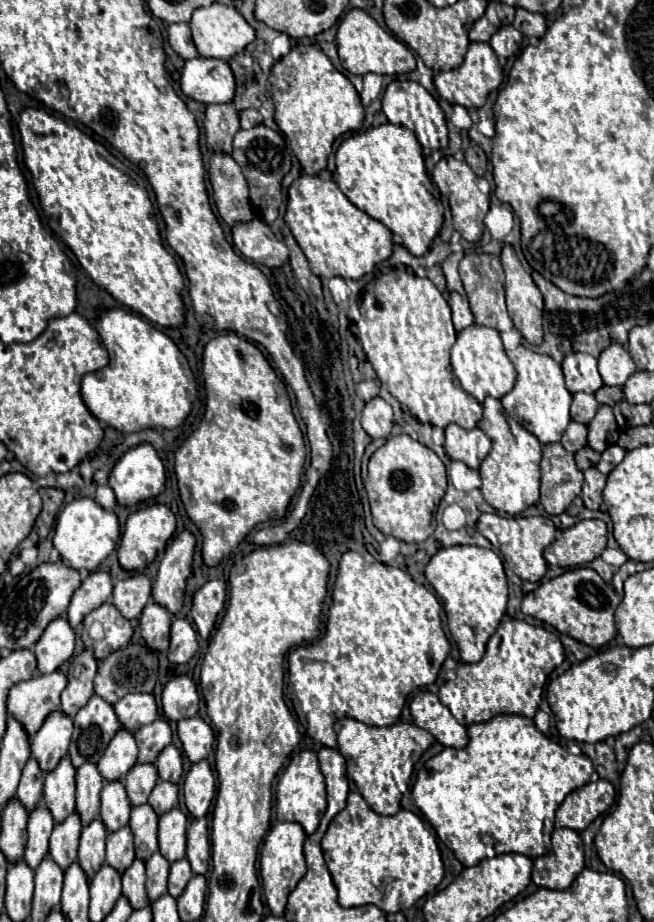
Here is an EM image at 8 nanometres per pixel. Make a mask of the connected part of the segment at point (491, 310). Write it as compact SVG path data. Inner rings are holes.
M485 253L465 255L465 259L459 263L459 275L463 279L463 287L465 287L465 293L469 297L471 311L475 315L475 325L491 327L491 329L497 329L499 333L511 331L513 321L507 315L507 307L505 307L505 289L503 289L505 273L503 273L499 259L493 255L485 255Z

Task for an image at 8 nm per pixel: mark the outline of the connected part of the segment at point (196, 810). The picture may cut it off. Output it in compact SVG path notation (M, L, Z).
M205 759L191 765L183 783L183 797L193 817L203 817L209 811L215 797L215 777Z

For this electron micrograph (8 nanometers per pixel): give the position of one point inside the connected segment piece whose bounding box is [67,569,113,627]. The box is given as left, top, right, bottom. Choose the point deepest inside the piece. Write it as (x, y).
(96, 589)

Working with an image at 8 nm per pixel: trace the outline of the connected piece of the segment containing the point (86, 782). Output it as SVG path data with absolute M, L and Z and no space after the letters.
M85 761L77 769L77 811L83 825L93 821L99 815L99 793L103 787L103 777L97 769L97 763Z

